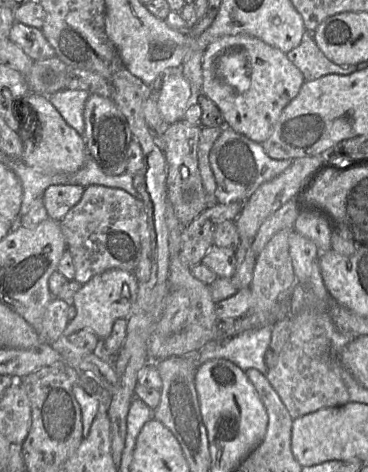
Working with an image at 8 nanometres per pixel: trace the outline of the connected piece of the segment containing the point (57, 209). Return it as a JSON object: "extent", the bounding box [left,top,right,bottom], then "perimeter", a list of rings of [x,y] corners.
{"extent":[43,184,85,221],"perimeter":[[[76,184],[51,185],[43,194],[49,218],[60,221],[68,211],[79,203],[85,187]]]}

